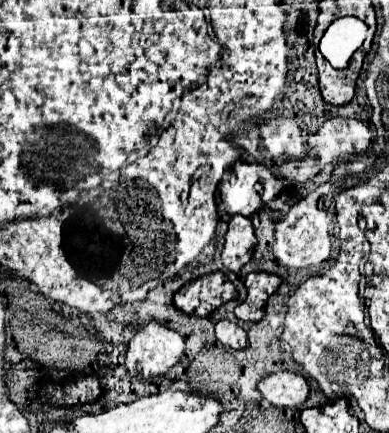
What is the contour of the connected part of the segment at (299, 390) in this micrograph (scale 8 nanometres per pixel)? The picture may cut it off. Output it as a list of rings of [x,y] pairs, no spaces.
[[[275,371],[259,381],[257,389],[275,407],[301,407],[307,401],[309,385],[303,375]]]

